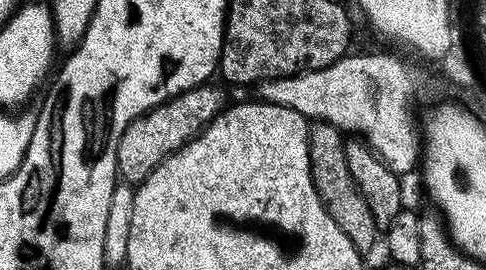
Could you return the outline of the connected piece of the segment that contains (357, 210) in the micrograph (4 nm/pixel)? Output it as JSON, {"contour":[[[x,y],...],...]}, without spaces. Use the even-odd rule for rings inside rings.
{"contour":[[[319,120],[310,124],[308,134],[308,162],[316,194],[326,208],[326,212],[344,230],[348,242],[356,246],[356,250],[369,254],[374,248],[374,243],[379,243],[380,230],[376,226],[376,218],[372,218],[372,210],[368,210],[368,202],[364,202],[364,194],[356,186],[352,178],[352,170],[348,170],[348,161],[344,158],[344,134],[336,126]]]}

